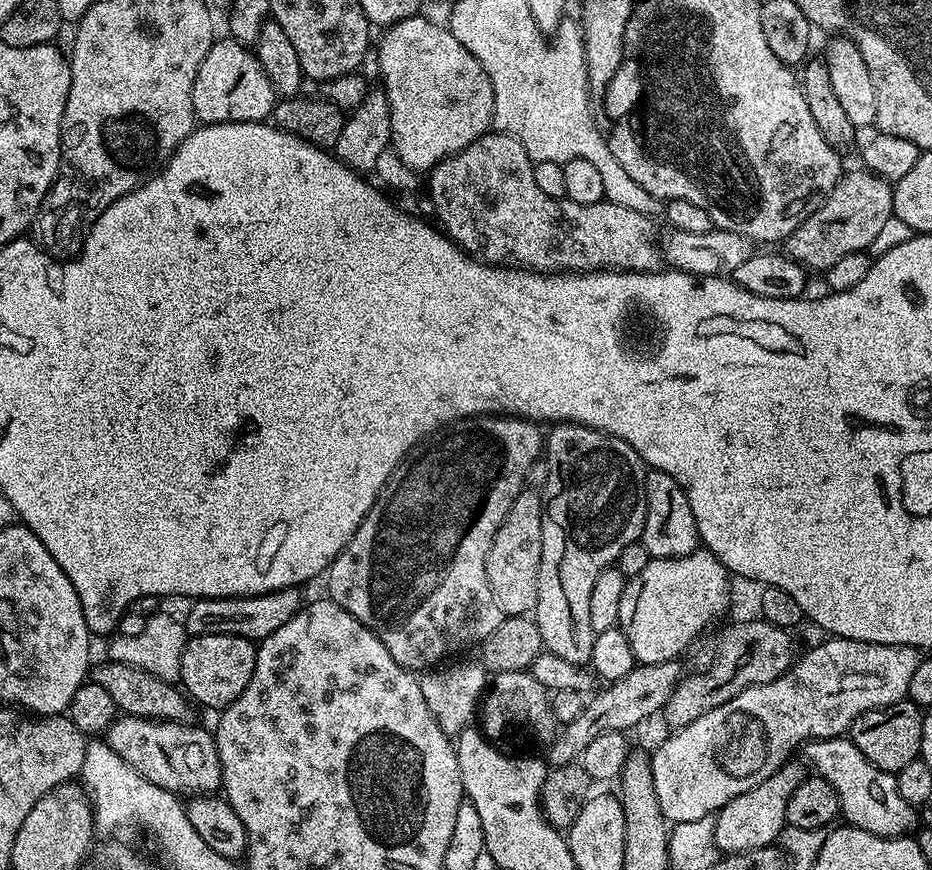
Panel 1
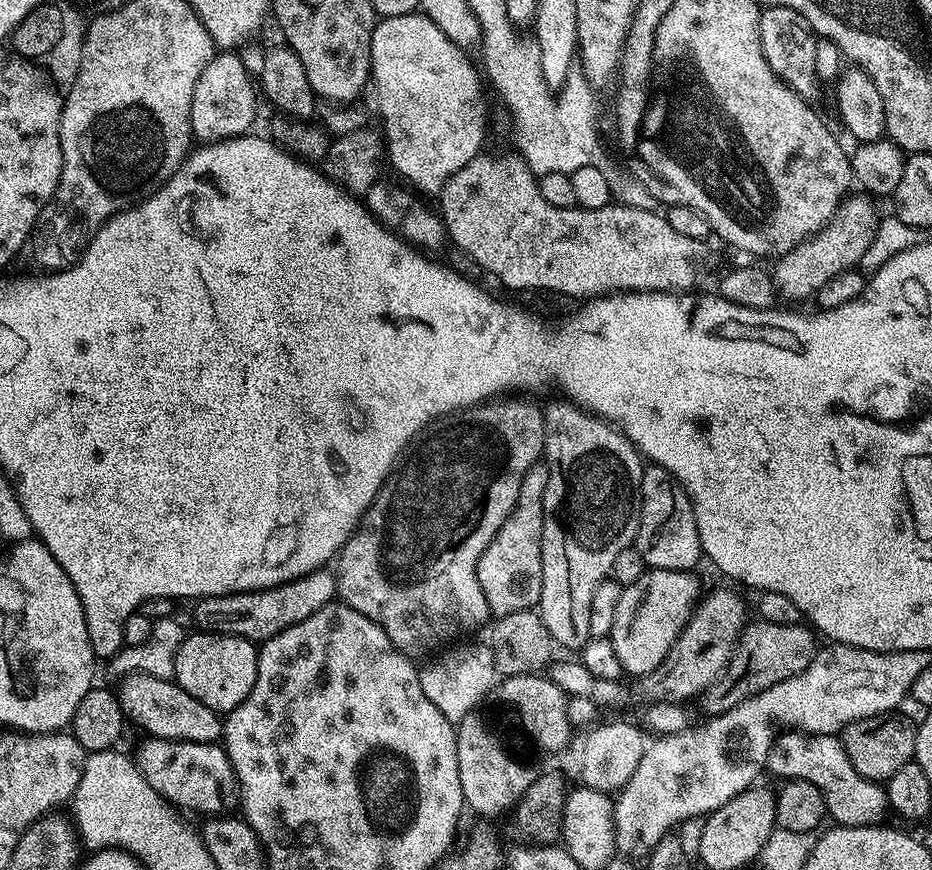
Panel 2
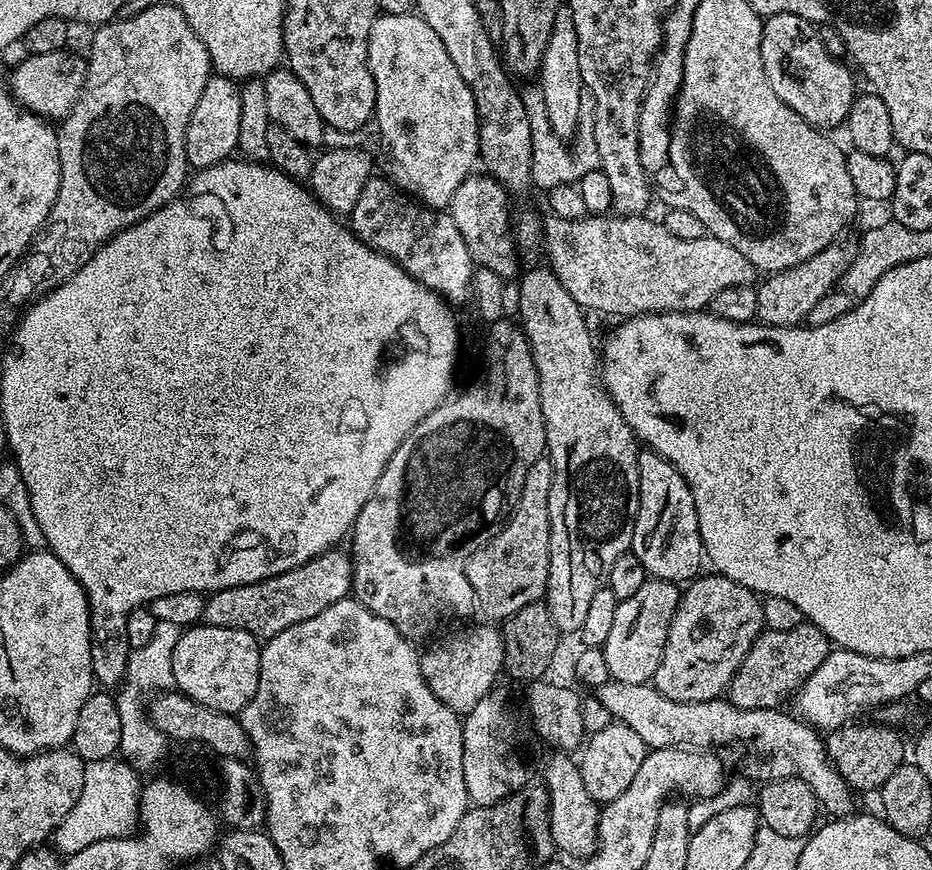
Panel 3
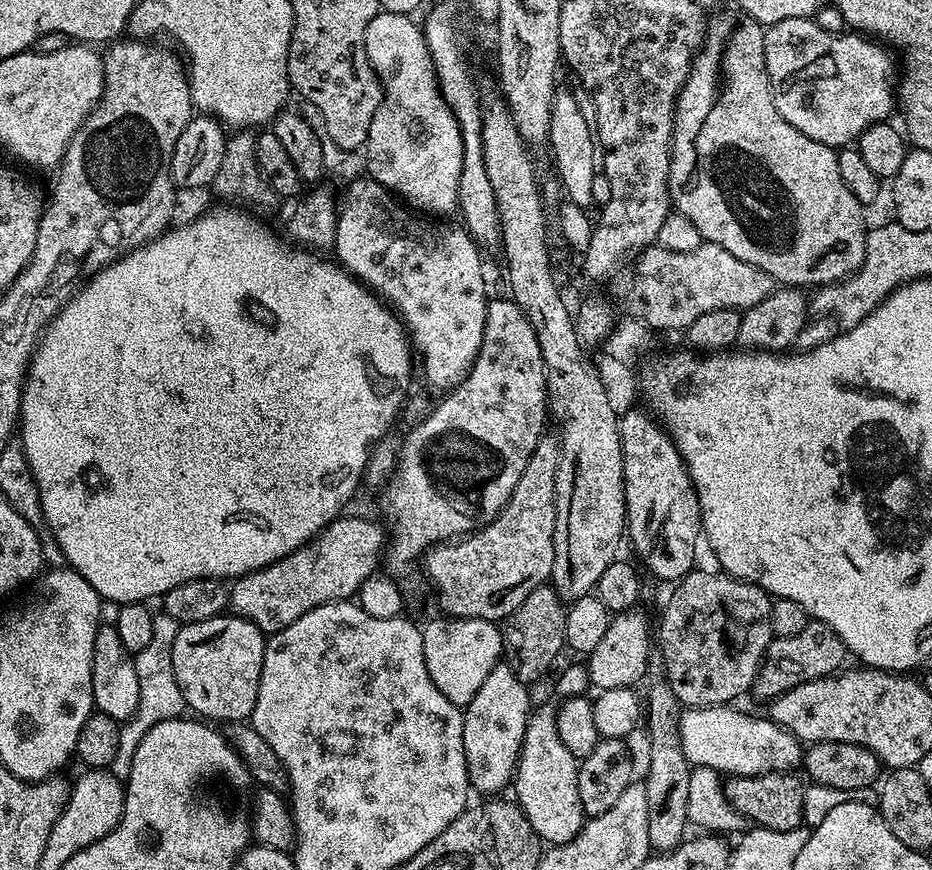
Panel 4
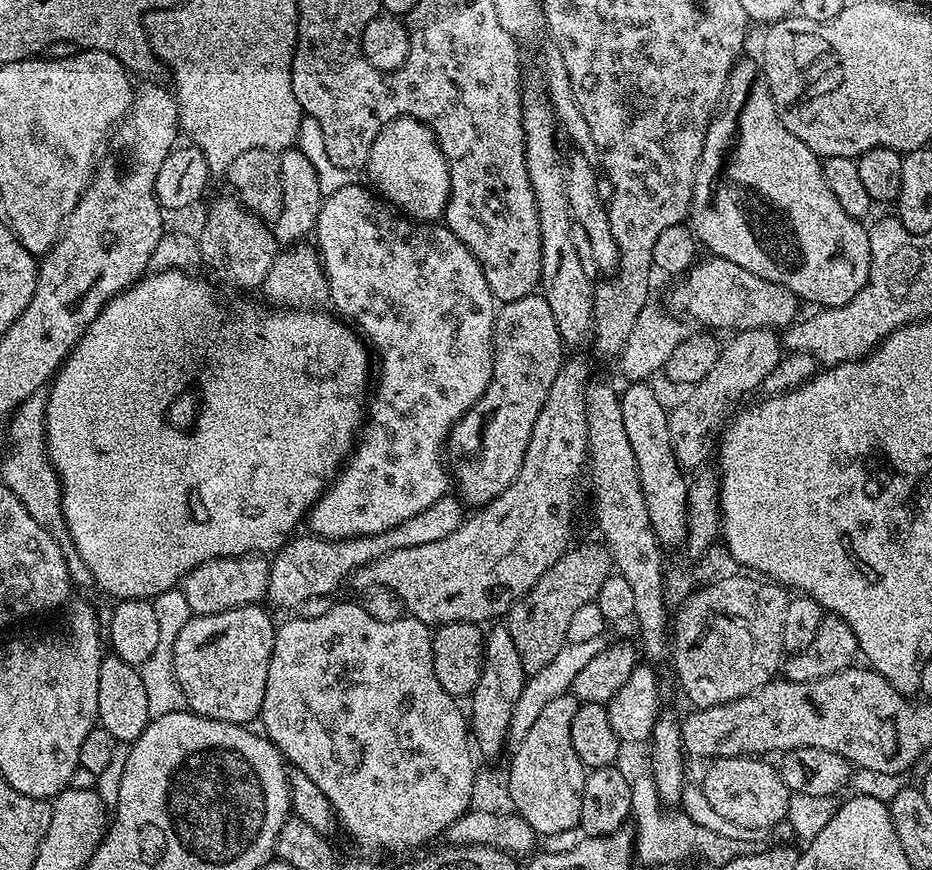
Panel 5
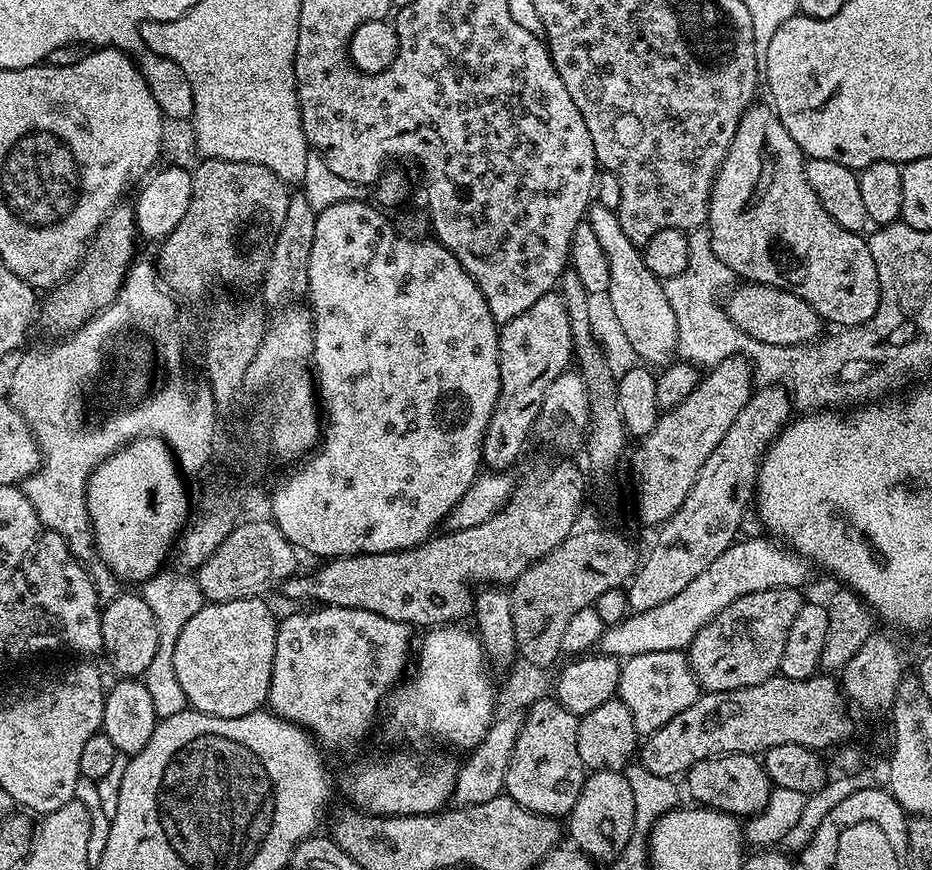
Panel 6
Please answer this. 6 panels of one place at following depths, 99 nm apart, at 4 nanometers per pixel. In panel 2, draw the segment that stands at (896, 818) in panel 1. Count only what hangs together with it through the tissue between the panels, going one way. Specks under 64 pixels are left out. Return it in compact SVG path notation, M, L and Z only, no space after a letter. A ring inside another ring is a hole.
M784 730L775 737L768 750L767 771L784 780L805 780L818 790L824 799L829 817L845 828L866 828L881 823L889 811L888 793L875 780L862 778L846 758L846 752L835 735L813 736L811 732Z

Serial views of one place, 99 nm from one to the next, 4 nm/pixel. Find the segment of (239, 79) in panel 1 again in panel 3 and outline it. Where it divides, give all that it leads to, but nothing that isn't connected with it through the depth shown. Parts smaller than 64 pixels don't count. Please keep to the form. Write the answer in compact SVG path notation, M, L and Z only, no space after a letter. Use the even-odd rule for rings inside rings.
M219 74L209 75L206 86L202 86L202 94L198 97L198 106L194 106L194 114L190 114L190 122L186 126L186 158L192 170L209 168L229 159L237 151L238 121L242 119L242 102L237 81Z

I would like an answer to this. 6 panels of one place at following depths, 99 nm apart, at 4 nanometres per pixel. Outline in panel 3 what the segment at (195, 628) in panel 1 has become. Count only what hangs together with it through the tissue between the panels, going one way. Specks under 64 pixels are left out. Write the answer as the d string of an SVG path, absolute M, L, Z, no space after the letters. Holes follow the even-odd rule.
M329 550L294 570L259 580L246 586L234 586L213 592L204 601L203 623L230 630L246 630L261 642L273 640L282 630L322 614L326 606L345 599L352 590L352 557L347 551Z

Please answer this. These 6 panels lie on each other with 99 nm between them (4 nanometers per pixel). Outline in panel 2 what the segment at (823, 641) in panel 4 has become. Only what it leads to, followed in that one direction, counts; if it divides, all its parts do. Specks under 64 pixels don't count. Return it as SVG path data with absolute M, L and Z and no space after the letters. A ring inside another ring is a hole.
M757 619L749 623L740 635L740 643L736 645L732 661L702 694L707 715L719 716L738 706L738 702L770 690L770 686L778 686L778 682L786 682L786 678L794 678L794 674L802 674L802 670L806 670L806 666L810 666L810 662L816 657L816 640L818 641L817 633L804 622L778 626L774 622Z

